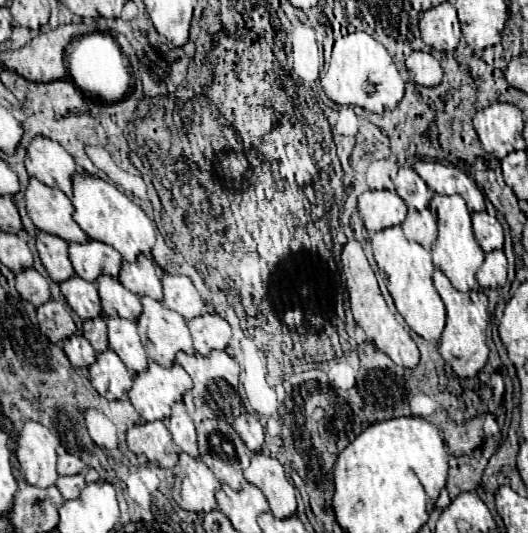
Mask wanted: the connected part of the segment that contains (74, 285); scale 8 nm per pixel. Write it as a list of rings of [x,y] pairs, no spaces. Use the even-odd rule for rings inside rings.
[[[77,275],[71,279],[59,283],[61,293],[65,295],[69,307],[81,317],[81,319],[93,319],[101,315],[101,303],[99,303],[99,293],[95,283],[89,283]]]

